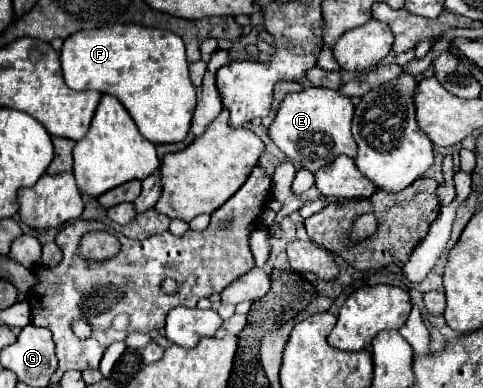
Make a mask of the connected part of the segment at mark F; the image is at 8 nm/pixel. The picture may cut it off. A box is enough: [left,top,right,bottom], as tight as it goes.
[61,24,197,146]

